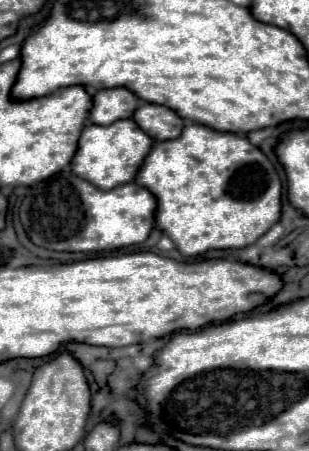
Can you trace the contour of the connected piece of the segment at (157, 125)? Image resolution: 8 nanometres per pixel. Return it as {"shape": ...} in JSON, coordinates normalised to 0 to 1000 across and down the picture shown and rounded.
{"shape":[[[485,226],[447,235],[434,266],[485,306],[505,310],[563,310],[589,297],[595,284],[595,266],[563,244]]]}

